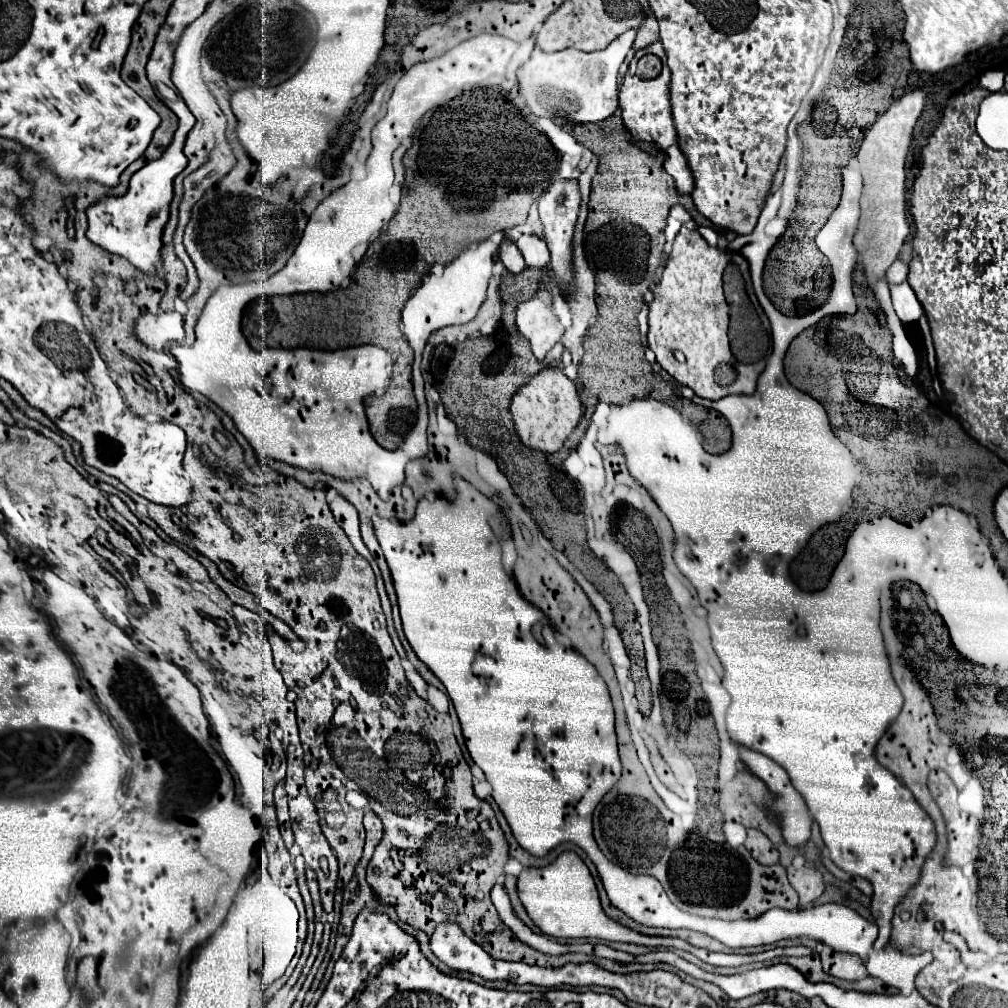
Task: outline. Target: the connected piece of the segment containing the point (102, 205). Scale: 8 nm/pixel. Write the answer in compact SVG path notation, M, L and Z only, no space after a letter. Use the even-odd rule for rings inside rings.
M177 99L169 105L171 111L179 117L179 129L175 131L173 143L167 147L167 151L157 159L147 163L143 169L139 169L131 177L131 185L125 195L121 197L103 197L87 207L87 237L95 245L103 247L109 253L117 253L123 259L127 259L131 265L141 269L147 275L155 275L155 263L159 259L161 251L161 235L163 227L169 219L169 203L173 199L173 179L187 167L187 157L183 153L183 145L187 139L187 133L195 125L195 117L185 105L183 99Z

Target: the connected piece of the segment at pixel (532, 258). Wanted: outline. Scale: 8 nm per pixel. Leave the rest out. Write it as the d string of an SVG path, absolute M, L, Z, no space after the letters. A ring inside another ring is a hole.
M521 235L517 247L523 253L527 267L545 267L549 263L549 251L543 239L535 235Z

